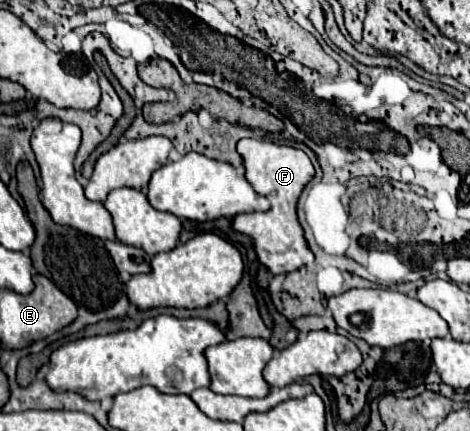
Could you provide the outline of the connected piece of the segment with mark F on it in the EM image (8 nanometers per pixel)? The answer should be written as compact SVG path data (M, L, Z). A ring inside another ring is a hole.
M241 138L237 142L237 152L245 164L245 178L253 184L259 194L265 194L271 200L269 212L253 212L253 214L239 214L233 220L233 228L253 238L259 262L269 268L273 274L293 272L307 262L313 262L315 256L307 246L303 228L297 220L297 200L307 186L307 182L315 176L315 168L309 156L293 146L279 146L269 140L257 138Z

